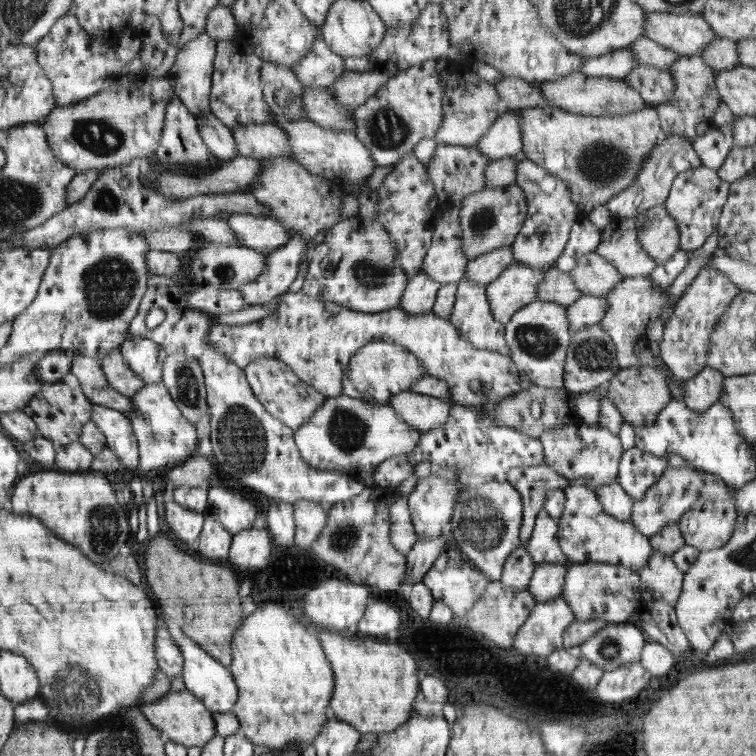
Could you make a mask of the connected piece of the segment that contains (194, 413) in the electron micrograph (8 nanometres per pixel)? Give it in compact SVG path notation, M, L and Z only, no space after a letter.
M183 351L170 354L166 357L162 380L182 416L186 416L186 420L196 426L197 440L200 442L209 438L211 410L205 374L198 360L194 360Z

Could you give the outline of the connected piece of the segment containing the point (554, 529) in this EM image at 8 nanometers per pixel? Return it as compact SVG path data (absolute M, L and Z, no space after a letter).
M545 507L538 512L532 534L523 546L530 552L536 565L548 562L569 567L572 564L558 545L558 521L548 514Z

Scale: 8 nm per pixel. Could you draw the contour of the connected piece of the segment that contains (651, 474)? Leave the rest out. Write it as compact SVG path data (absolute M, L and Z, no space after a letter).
M637 447L630 448L622 454L617 483L634 501L642 500L668 466L666 457L654 456Z

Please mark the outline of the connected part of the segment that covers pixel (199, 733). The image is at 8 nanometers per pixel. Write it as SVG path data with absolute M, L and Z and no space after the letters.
M188 689L178 692L169 690L155 702L150 704L142 702L140 708L154 728L164 732L171 741L186 746L187 749L194 748L194 746L204 748L217 735L215 717L207 709L206 704L197 696L194 696Z

